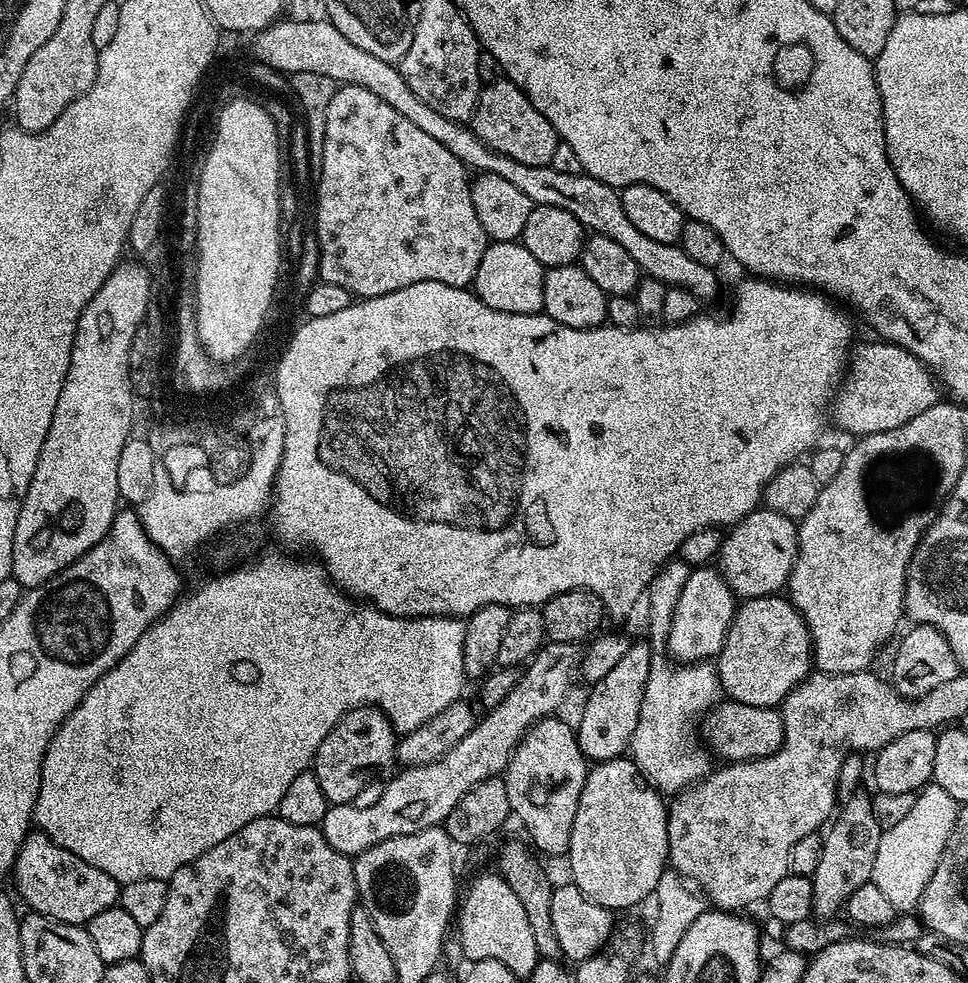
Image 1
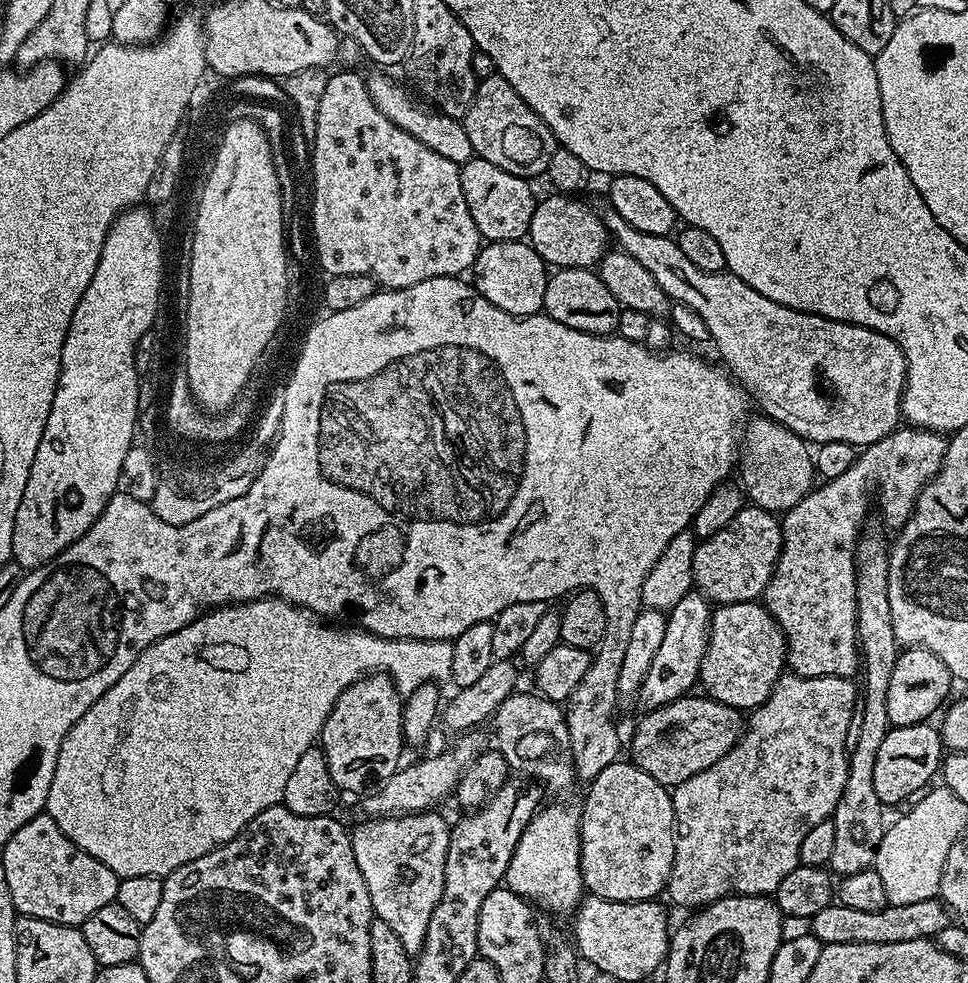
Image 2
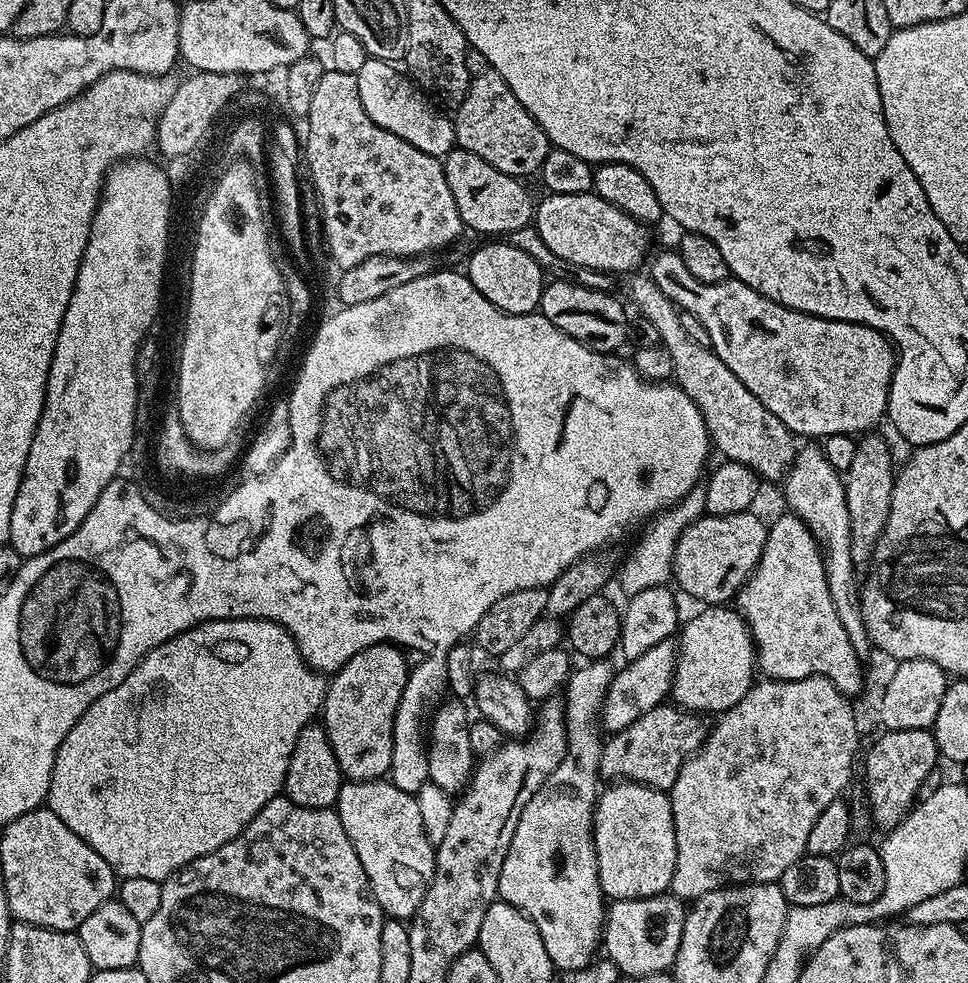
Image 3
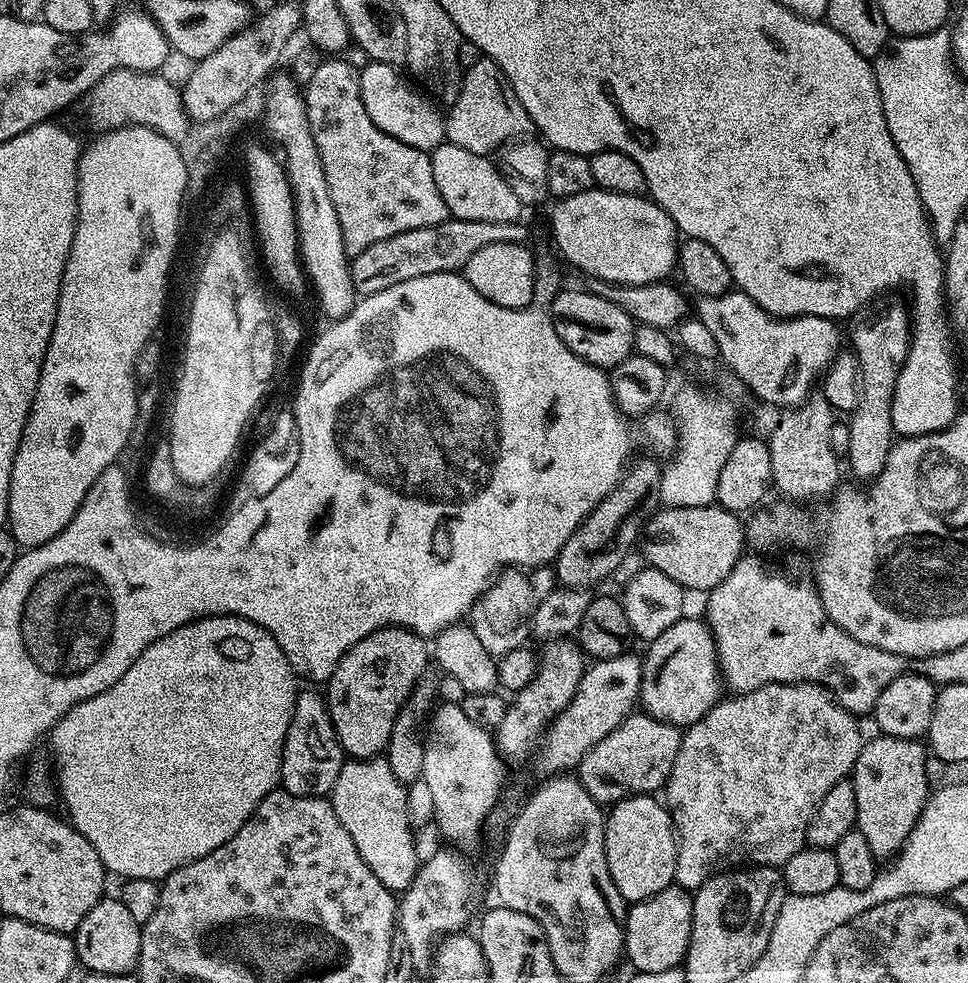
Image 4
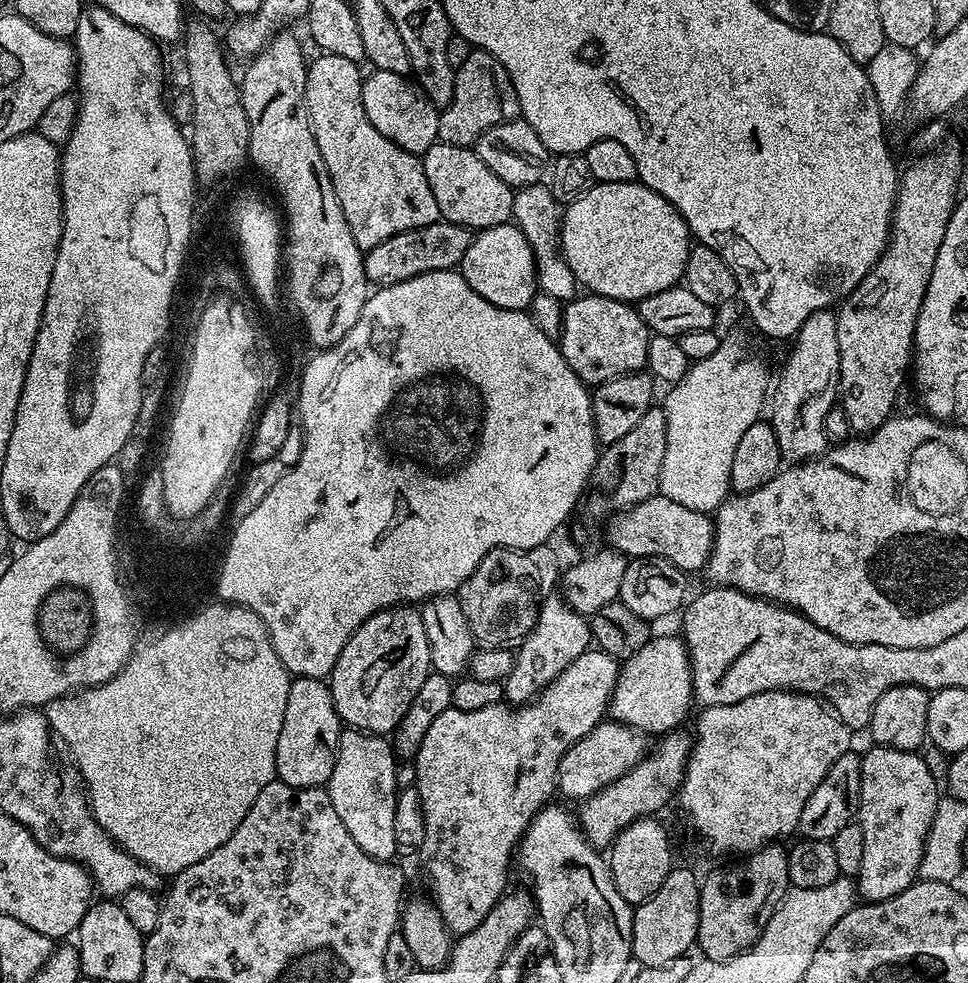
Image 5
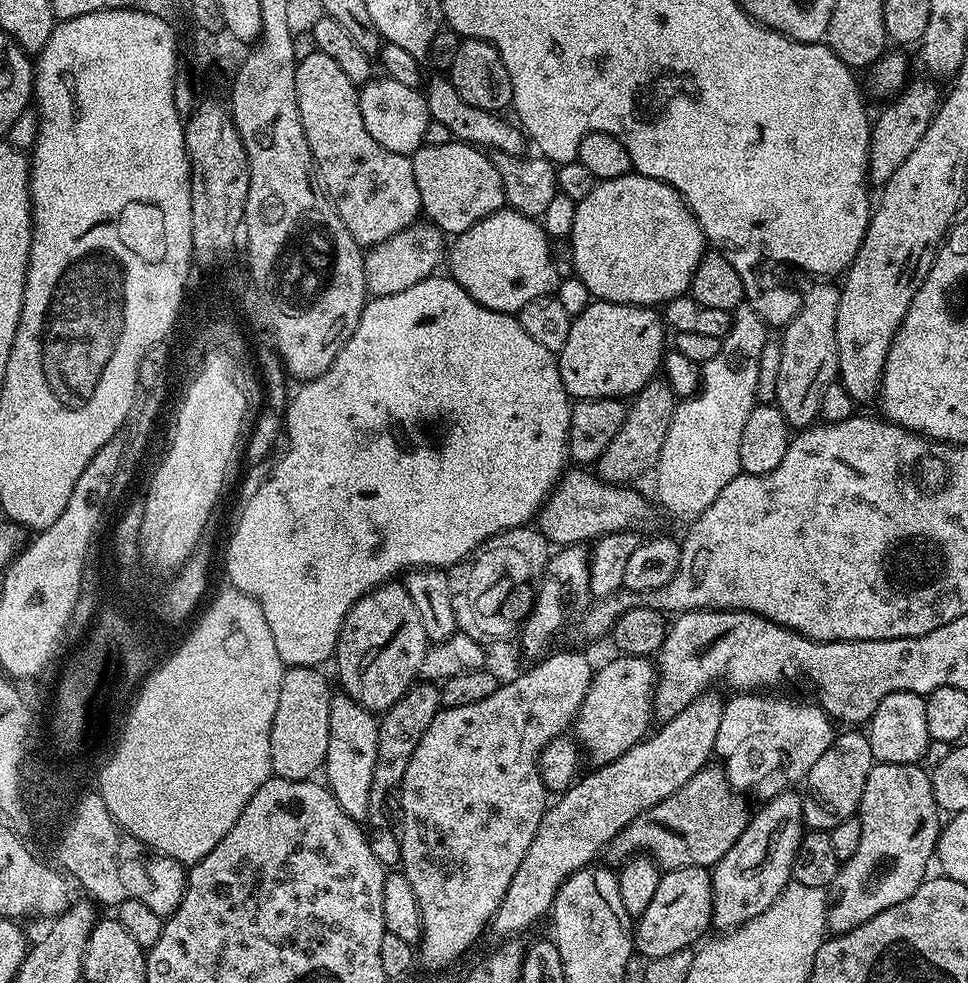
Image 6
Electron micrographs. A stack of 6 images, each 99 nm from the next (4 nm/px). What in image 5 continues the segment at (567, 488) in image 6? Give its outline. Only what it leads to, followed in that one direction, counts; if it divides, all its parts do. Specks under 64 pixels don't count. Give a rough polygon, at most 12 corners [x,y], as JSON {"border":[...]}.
{"border":[[655,495],[609,519],[621,556],[705,567],[707,511]]}

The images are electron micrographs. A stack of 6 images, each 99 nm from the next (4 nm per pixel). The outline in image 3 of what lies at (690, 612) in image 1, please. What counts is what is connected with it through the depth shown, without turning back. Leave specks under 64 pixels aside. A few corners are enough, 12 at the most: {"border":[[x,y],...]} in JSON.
{"border":[[677,641],[613,675],[602,728],[615,734],[669,699]]}

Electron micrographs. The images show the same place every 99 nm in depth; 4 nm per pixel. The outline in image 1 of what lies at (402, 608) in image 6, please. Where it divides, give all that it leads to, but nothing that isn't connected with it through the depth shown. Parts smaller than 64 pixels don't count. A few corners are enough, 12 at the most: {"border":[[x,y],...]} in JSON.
{"border":[[375,706],[345,714],[314,761],[329,805],[351,804],[398,764]]}

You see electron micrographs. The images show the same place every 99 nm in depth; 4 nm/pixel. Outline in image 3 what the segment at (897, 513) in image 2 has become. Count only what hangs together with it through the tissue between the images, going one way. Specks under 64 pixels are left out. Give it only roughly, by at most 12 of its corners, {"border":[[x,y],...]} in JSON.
{"border":[[768,524],[734,597],[770,680],[864,688],[820,548]]}

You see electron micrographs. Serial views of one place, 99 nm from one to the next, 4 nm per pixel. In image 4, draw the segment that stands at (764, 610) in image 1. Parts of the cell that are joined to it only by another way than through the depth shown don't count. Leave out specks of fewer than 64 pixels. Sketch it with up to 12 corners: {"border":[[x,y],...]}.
{"border":[[681,618],[647,645],[638,701],[681,730],[722,699],[716,639]]}

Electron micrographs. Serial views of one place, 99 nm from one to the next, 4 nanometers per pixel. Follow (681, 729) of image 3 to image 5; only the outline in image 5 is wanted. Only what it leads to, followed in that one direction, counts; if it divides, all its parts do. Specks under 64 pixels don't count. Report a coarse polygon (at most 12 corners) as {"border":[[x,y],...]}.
{"border":[[600,723],[560,763],[559,795],[583,802],[650,748],[645,733]]}

